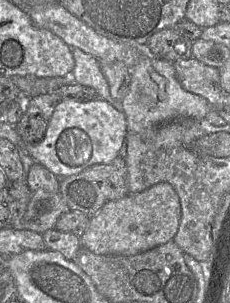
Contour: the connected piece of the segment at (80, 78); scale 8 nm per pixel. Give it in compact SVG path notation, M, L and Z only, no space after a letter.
M72 48L75 66L71 79L77 84L93 88L99 98L108 101L118 111L123 112L121 101L115 100L110 94L110 87L102 69L101 62L93 55L78 48Z

